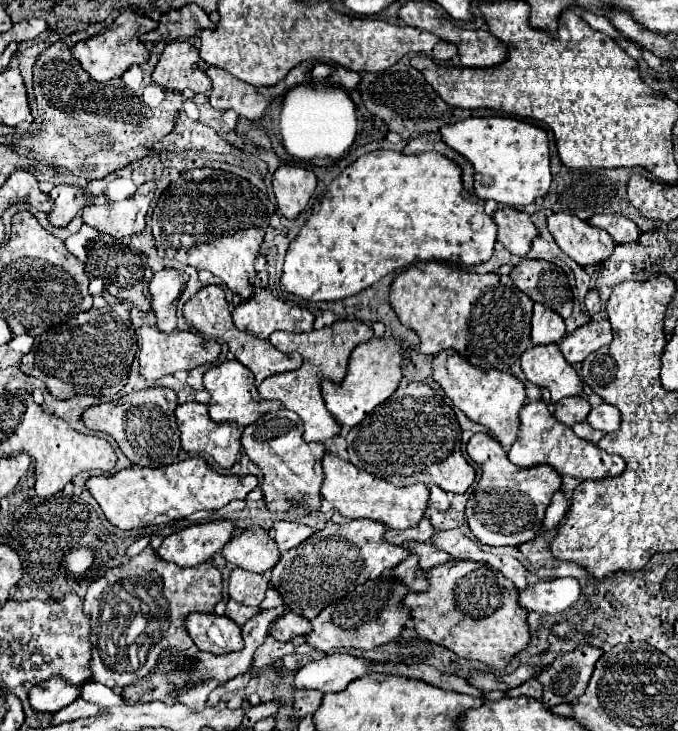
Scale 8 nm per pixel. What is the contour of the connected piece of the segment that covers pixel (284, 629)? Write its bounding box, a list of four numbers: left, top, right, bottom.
[269,612,311,642]

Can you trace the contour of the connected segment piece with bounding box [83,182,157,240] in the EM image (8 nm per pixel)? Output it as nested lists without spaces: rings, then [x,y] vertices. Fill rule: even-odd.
[[[155,182],[139,186],[135,196],[123,202],[107,202],[103,206],[87,206],[83,210],[83,222],[91,228],[113,236],[115,240],[141,234],[145,230],[145,216],[149,202],[153,200]]]

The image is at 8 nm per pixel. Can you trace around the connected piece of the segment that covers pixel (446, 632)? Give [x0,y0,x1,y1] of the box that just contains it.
[401,560,529,670]

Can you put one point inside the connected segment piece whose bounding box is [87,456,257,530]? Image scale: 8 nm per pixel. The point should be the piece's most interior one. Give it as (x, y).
(135, 497)

